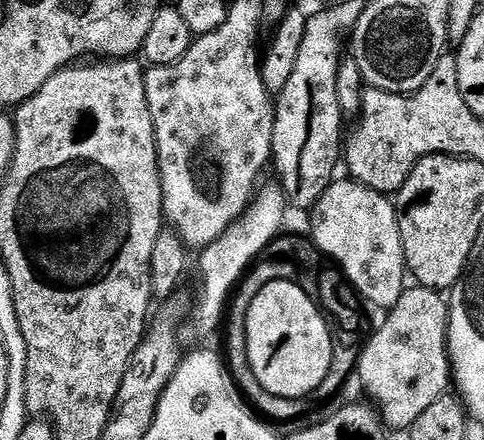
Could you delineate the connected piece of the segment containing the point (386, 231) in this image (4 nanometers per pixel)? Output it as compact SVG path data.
M340 180L330 184L311 209L311 239L345 273L346 280L357 289L362 301L369 303L370 300L375 307L388 310L399 302L407 287L397 209L388 195L364 188L355 180Z

